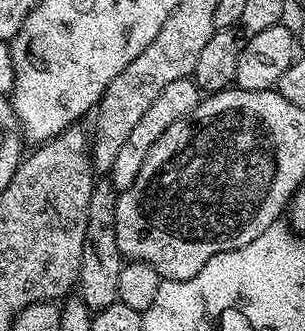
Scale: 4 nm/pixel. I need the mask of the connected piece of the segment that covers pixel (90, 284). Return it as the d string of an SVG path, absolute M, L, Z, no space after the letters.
M108 180L98 181L91 192L87 236L83 240L83 260L75 287L83 304L91 312L102 310L118 302L119 272L123 265L123 259L119 252L119 244L113 235L113 209L117 203L117 196L118 191L113 189L113 183Z

